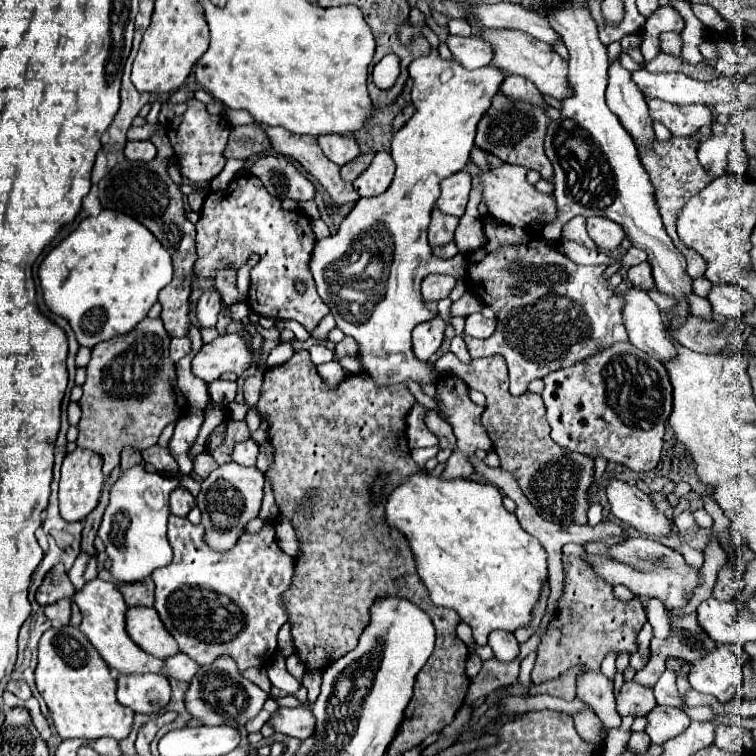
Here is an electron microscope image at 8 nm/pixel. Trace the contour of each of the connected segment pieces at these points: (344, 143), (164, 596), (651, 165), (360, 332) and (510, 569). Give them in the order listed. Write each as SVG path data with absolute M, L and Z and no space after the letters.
M320 134L316 136L318 146L322 148L322 152L336 162L338 166L344 166L346 162L350 162L352 158L356 158L360 154L356 142L352 136L344 136L344 134Z
M170 516L168 520L168 540L174 550L174 558L168 566L156 568L152 580L156 584L154 608L180 646L180 652L188 654L196 664L208 666L218 656L228 654L236 660L240 670L252 666L264 666L270 656L276 654L276 636L278 630L286 624L286 612L280 602L280 594L288 590L294 574L294 558L280 550L274 534L274 524L266 522L260 534L244 532L240 542L228 554L216 554L204 544L204 526L190 524L188 518Z
M670 138L668 142L656 140L648 150L644 150L644 154L640 154L642 166L646 168L650 182L654 184L654 194L656 194L656 202L658 202L658 208L660 208L660 214L664 220L664 228L666 228L668 236L672 238L672 242L676 244L676 248L680 248L680 252L686 256L686 262L688 262L686 272L692 278L704 276L706 262L700 254L696 254L692 248L688 248L680 240L680 236L676 232L676 220L680 214L680 206L684 206L684 202L688 202L694 194L698 194L704 186L708 186L708 182L712 182L712 176L706 174L704 168L698 164L696 146L698 146L698 140L694 140L694 138Z
M436 50L430 52L428 58L418 58L410 66L410 78L414 80L412 86L412 104L414 114L412 118L392 136L392 160L396 164L396 174L392 184L378 196L360 198L352 212L342 220L338 232L334 236L322 238L316 242L310 270L316 280L316 288L320 298L330 306L330 312L336 318L338 328L352 336L360 344L360 360L362 372L372 374L378 384L398 384L413 380L420 385L436 384L438 372L428 364L420 362L412 354L410 334L416 324L434 318L434 314L424 306L420 296L420 282L428 274L464 274L466 256L458 254L452 260L440 260L430 252L426 230L430 224L430 212L440 196L440 182L460 170L464 170L470 150L474 146L476 126L492 98L500 92L500 86L506 78L506 72L496 66L484 66L478 70L466 70L458 62L446 62L438 56Z
M439 446L412 450L412 458L420 466L420 472L408 476L386 496L384 486L390 482L390 476L380 474L372 484L372 498L384 502L384 520L390 528L396 528L408 540L418 576L428 588L430 600L436 606L456 610L460 620L472 628L476 644L484 646L492 630L504 628L514 632L518 626L526 626L530 622L530 612L540 596L542 582L548 578L546 554L540 542L522 530L516 516L504 508L502 494L496 486L466 478L444 480L440 476L432 476L426 468L426 462L436 457L439 450Z

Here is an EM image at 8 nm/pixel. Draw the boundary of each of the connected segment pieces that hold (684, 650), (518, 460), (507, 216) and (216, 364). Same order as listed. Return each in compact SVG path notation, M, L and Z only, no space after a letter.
M694 614L672 616L672 634L664 640L650 642L650 660L664 660L666 656L678 656L684 662L702 660L708 652L716 650L716 642L704 634L704 628Z
M446 352L434 366L440 374L464 378L470 388L480 390L488 398L480 420L494 444L494 452L500 456L504 470L516 478L520 490L532 502L538 514L562 526L588 524L588 488L592 484L594 460L552 442L542 396L530 392L518 398L512 396L508 392L508 366L500 354L490 358L474 358L464 364L454 352Z
M502 164L500 168L486 168L478 172L482 184L482 202L488 206L488 212L494 218L500 218L514 226L528 226L534 220L552 222L556 216L556 202L552 196L538 192L526 180L526 168L516 164Z
M224 334L204 344L192 360L192 374L204 382L220 378L224 372L236 372L238 376L250 366L250 350L242 336Z

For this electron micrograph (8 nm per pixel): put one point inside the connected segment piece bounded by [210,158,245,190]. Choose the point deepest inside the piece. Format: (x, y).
(231, 167)

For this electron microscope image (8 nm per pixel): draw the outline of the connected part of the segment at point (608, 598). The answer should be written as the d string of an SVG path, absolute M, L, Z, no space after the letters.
M564 556L564 594L556 606L554 618L548 624L546 632L540 636L538 656L532 670L532 682L542 684L556 680L566 674L570 668L580 666L578 674L598 672L606 654L636 654L638 652L638 632L646 622L646 612L642 602L634 598L634 610L628 610L632 602L620 604L612 596L612 588L602 582L598 576L588 572L584 562L578 556Z

